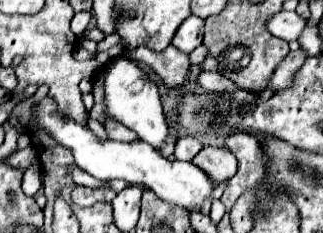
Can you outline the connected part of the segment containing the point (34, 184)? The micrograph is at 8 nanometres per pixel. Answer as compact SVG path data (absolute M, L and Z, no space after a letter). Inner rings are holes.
M33 163L25 169L21 187L27 195L35 195L39 191L41 187L41 165L39 163Z

